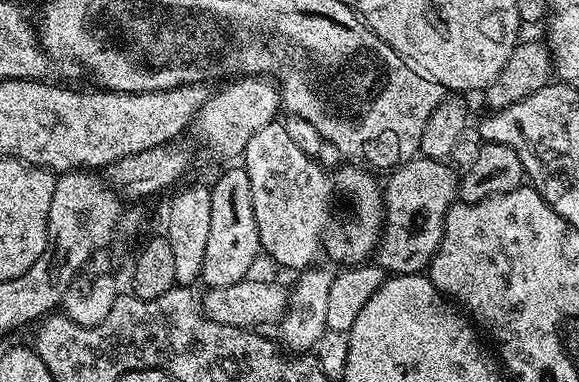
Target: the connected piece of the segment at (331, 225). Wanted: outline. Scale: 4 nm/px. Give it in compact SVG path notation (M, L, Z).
M283 123L262 126L246 142L242 167L250 178L250 194L254 197L254 222L258 222L261 249L284 268L303 270L317 263L320 251L332 260L357 266L373 259L385 228L385 199L375 175L360 170L352 180L352 213L344 220L344 240L340 240L340 224L332 213L336 184L319 159L303 153L286 134Z

